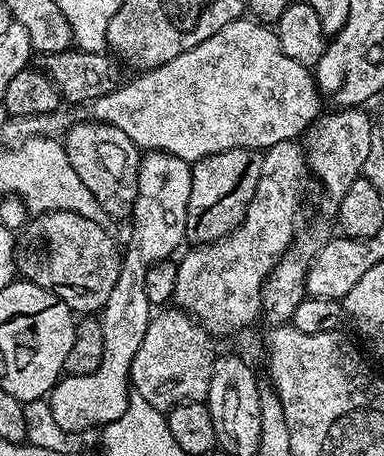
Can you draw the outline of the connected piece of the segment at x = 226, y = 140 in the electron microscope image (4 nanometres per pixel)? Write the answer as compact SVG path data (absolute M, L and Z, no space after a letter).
M249 17L235 19L229 25L225 25L224 29L219 29L217 33L209 37L209 40L203 41L201 45L194 46L191 50L186 50L185 53L181 53L180 57L175 57L173 61L161 67L148 68L145 72L138 75L141 76L128 84L127 82L122 84L113 93L106 94L105 97L94 100L91 105L94 113L92 116L98 122L111 124L115 128L121 129L140 150L165 151L170 155L181 157L182 160L190 163L201 160L206 156L211 156L213 153L225 152L233 148L253 148L264 151L275 144L280 144L281 141L296 140L314 123L323 109L321 108L323 101L319 94L318 84L315 82L314 74L310 71L310 68L297 63L297 61L285 55L284 51L282 51L276 30Z

